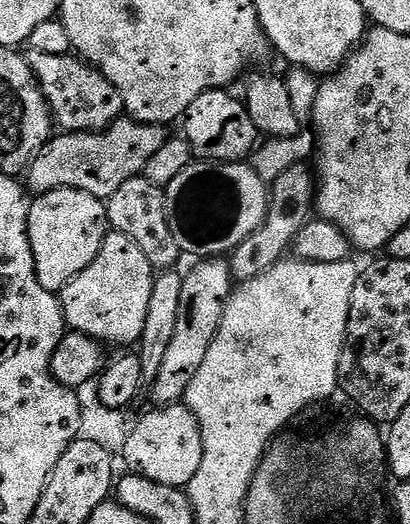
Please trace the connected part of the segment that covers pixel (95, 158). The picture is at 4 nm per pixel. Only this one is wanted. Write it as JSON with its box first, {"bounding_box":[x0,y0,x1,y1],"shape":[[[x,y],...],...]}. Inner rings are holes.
{"bounding_box":[26,116,169,200],"shape":[[[121,116],[107,129],[99,132],[90,134],[57,133],[32,159],[32,164],[26,171],[26,179],[28,178],[29,182],[27,185],[30,190],[30,185],[32,185],[31,193],[33,195],[45,194],[55,190],[57,186],[61,186],[81,190],[95,198],[107,200],[110,196],[114,196],[114,192],[118,192],[118,188],[122,188],[122,184],[126,184],[126,180],[143,175],[146,164],[150,164],[150,156],[154,156],[154,152],[158,152],[158,148],[162,148],[162,144],[166,144],[169,137],[169,131],[165,127],[135,122],[127,116]]]}

